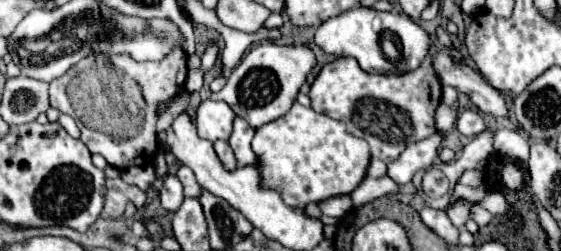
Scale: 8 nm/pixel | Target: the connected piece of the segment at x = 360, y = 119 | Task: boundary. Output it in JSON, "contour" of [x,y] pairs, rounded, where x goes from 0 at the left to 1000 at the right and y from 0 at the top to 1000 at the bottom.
{"contour":[[[627,227],[599,235],[574,267],[549,371],[556,434],[610,482],[631,546],[656,562],[663,625],[699,649],[727,570],[756,546],[756,514],[774,514],[774,442],[784,410],[784,323],[770,283],[770,227],[749,275],[720,299],[660,299]]]}

